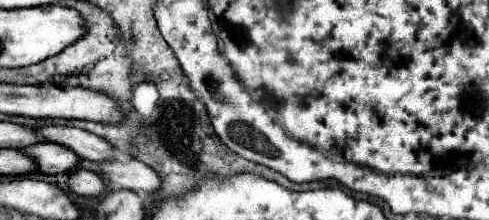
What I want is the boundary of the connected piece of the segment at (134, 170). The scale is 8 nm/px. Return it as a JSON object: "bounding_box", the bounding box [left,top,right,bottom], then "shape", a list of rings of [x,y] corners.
{"bounding_box":[101,158,161,194],"shape":[[[117,158],[113,162],[101,164],[101,168],[107,180],[111,180],[113,188],[125,188],[145,194],[155,194],[161,188],[161,176],[137,158]]]}

